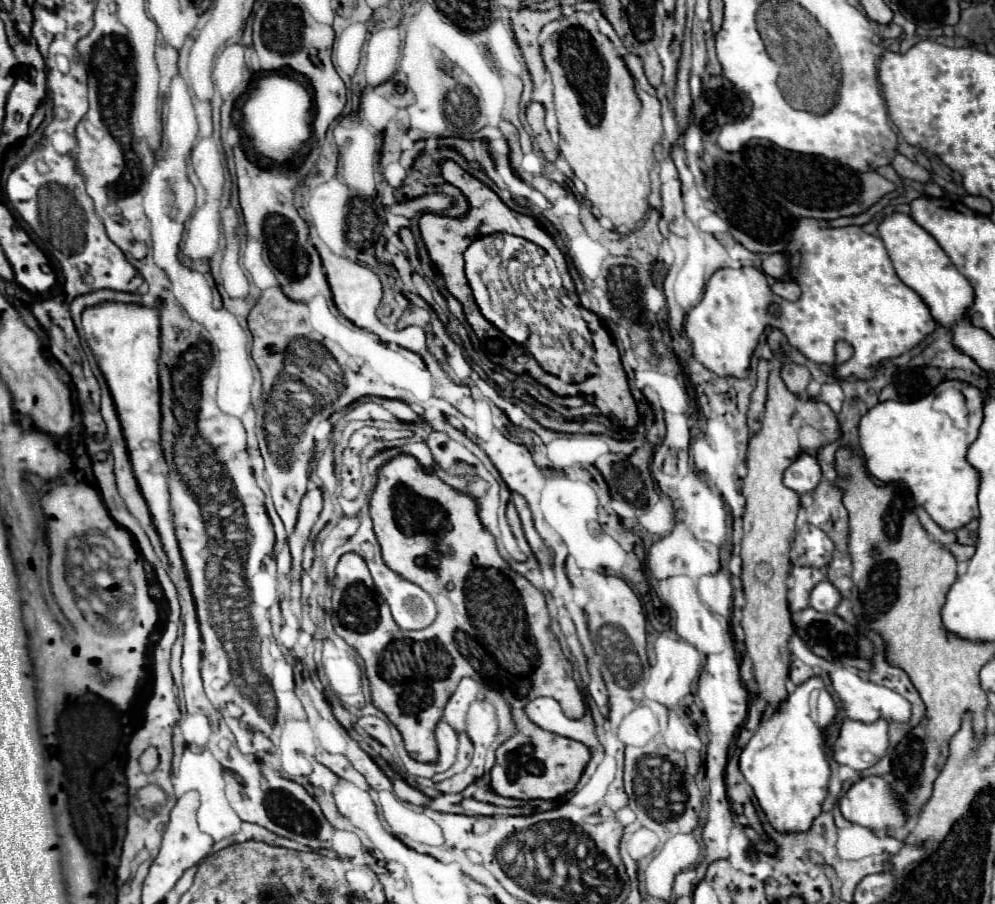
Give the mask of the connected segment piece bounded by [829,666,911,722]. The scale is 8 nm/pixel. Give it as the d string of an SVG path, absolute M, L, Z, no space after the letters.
M835 666L829 672L831 678L831 686L837 694L837 698L841 700L841 708L845 710L845 714L851 720L861 720L861 722L873 722L877 718L885 718L885 720L899 720L899 722L907 722L911 716L911 704L897 692L885 688L885 686L877 686L869 680L863 680L859 674L845 670L841 666Z

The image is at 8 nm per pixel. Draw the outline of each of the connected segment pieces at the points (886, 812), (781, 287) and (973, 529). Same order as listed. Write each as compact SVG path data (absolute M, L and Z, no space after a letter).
M867 776L855 782L839 800L841 814L855 824L861 824L873 832L887 832L889 836L895 836L905 826L905 814L901 812L901 804L897 804L897 798L889 792L889 784L883 776Z
M777 280L773 286L771 286L771 290L777 294L777 296L781 296L781 298L785 298L785 300L797 300L799 298L799 294L801 294L801 290L799 290L799 286L795 284L795 282L783 282L783 280Z
M973 520L973 522L969 522L965 528L961 528L961 530L957 532L959 542L961 542L961 544L975 544L975 542L977 542L977 526L979 526L979 522Z

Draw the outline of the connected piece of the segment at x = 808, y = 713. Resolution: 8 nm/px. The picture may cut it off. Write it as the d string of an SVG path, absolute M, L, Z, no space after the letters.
M817 676L797 686L779 710L761 720L759 730L753 734L739 758L739 768L751 784L761 810L765 812L769 824L781 834L809 832L827 794L829 764L825 760L819 724L823 724L825 730L825 726L833 720L835 702L831 698L831 710L825 710L823 714L819 710L819 714L813 716L813 692L827 692L823 680Z

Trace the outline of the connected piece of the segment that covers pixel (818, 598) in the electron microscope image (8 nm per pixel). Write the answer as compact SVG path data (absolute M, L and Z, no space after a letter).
M829 580L819 582L811 590L811 606L817 612L833 612L835 606L839 604L839 600L841 600L841 594L837 592L837 588Z

